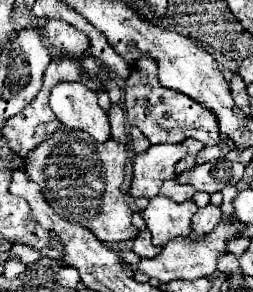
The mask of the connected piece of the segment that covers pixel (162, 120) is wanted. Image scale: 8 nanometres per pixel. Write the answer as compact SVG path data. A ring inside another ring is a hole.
M148 54L138 60L138 64L132 68L130 80L126 80L124 108L126 108L128 122L132 126L138 126L142 134L150 140L150 144L164 144L164 142L178 144L184 138L196 138L204 146L212 146L212 144L218 144L220 140L216 116L194 98L188 98L176 90L164 88L158 82L158 64Z

